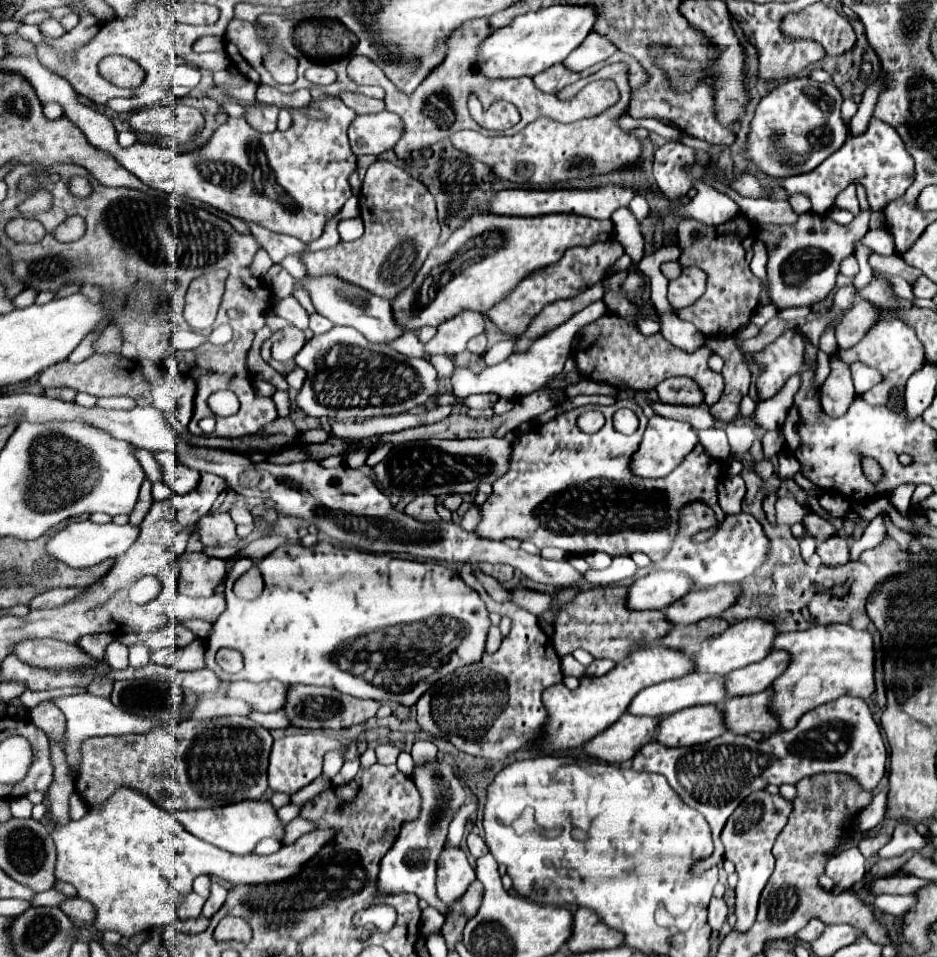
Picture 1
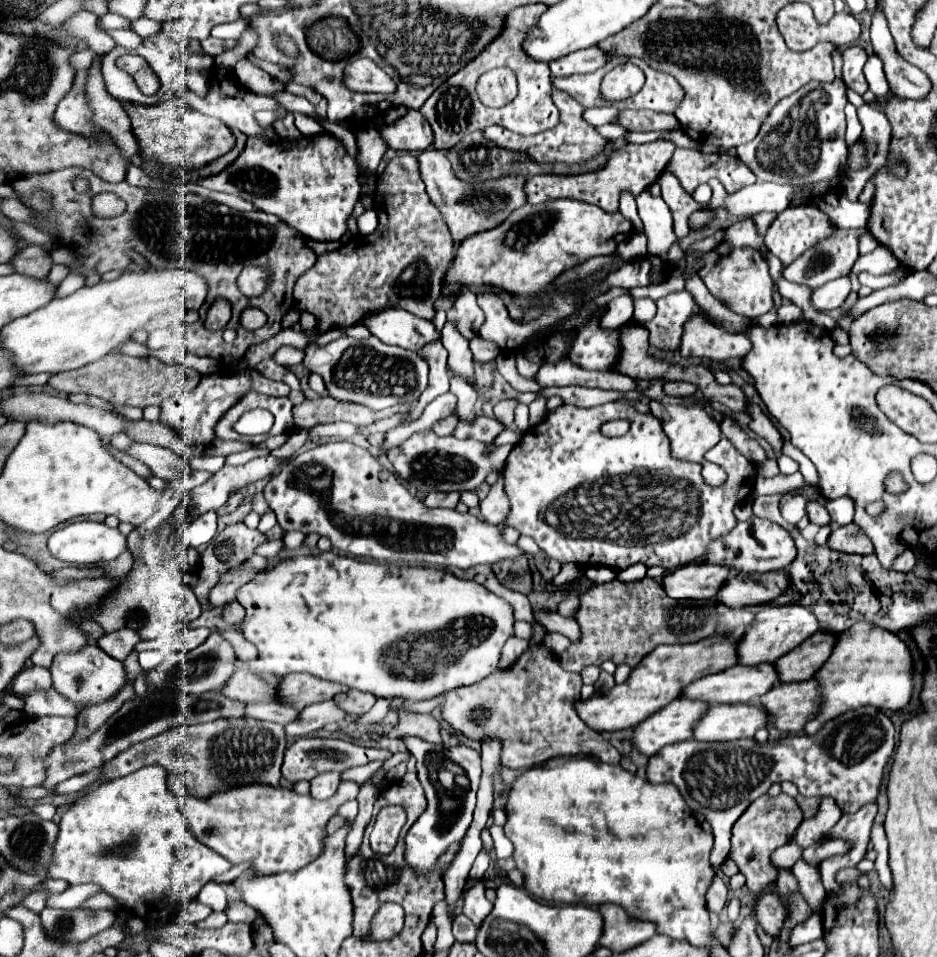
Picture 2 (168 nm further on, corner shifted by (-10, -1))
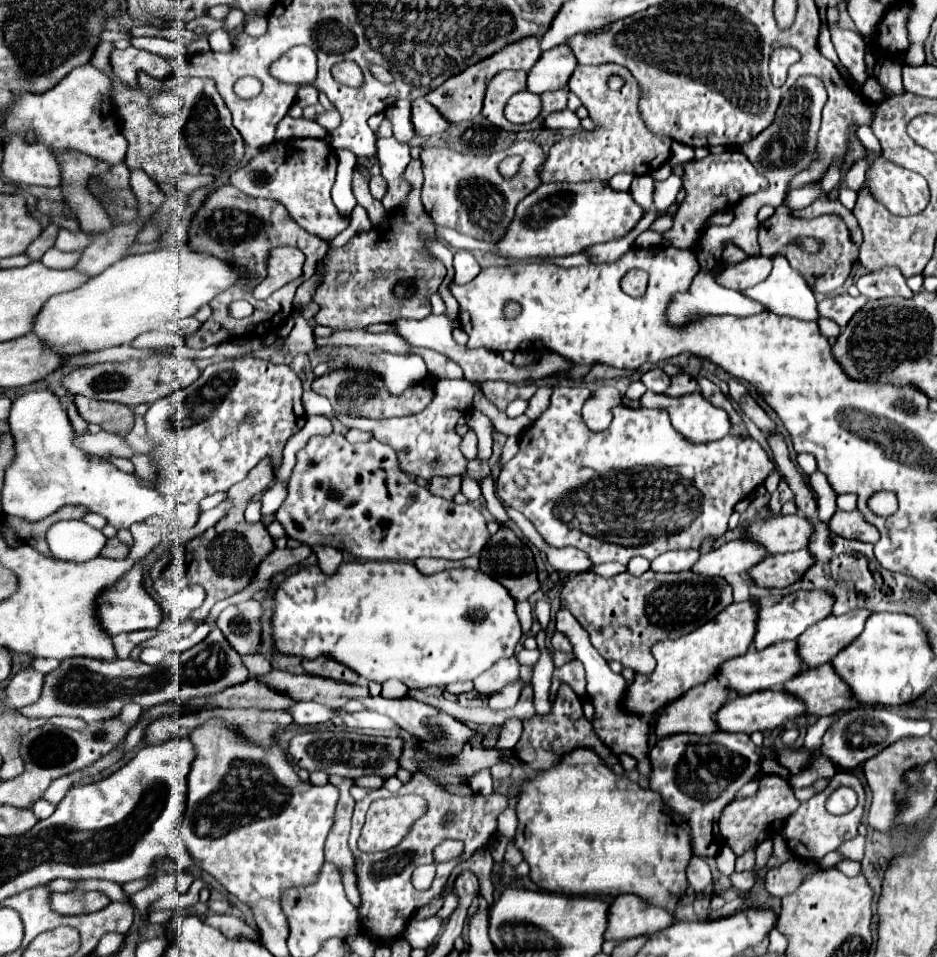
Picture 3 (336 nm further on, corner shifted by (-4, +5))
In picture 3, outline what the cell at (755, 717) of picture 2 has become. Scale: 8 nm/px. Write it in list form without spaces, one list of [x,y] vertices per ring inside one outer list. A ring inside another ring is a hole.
[[[764,690],[764,692],[752,692],[748,696],[736,696],[730,698],[716,714],[718,730],[730,730],[730,732],[744,732],[752,734],[756,730],[774,730],[782,724],[796,722],[804,714],[804,704],[796,698],[786,694],[784,690]]]

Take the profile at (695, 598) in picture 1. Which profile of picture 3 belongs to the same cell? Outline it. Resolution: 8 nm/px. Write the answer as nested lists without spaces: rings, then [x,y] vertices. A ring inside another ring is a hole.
[[[804,548],[798,552],[766,556],[764,562],[758,562],[748,574],[752,582],[760,588],[786,588],[798,582],[812,564],[814,560]]]

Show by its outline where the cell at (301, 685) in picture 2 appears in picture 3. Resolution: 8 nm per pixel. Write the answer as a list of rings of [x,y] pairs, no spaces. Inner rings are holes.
[[[318,658],[314,662],[302,662],[302,668],[312,674],[312,676],[320,676],[320,678],[332,678],[338,682],[346,682],[346,684],[360,684],[362,680],[358,678],[358,674],[354,674],[350,668],[330,660],[330,658]]]

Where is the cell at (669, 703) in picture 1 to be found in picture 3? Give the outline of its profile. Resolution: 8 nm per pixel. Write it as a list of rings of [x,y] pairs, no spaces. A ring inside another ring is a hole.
[[[776,642],[764,650],[748,650],[742,656],[730,658],[716,670],[716,678],[726,678],[726,686],[734,690],[736,694],[752,694],[756,690],[770,690],[770,688],[782,688],[788,678],[794,678],[802,670],[802,662],[796,654],[796,642]]]

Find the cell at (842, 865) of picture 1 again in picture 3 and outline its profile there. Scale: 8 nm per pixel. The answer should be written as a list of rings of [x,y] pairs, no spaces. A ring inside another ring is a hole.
[[[838,770],[826,790],[822,790],[820,794],[816,794],[814,798],[810,798],[808,802],[802,802],[800,808],[788,818],[788,822],[786,822],[786,840],[788,842],[796,842],[796,846],[794,846],[794,854],[796,856],[820,862],[828,852],[836,850],[842,842],[848,842],[848,840],[852,840],[852,838],[858,836],[858,826],[860,826],[862,816],[864,816],[864,806],[866,806],[866,790],[864,790],[864,784],[860,782],[860,778],[856,778],[852,772],[844,772],[844,770],[840,772]],[[840,784],[856,790],[856,794],[858,794],[858,806],[852,812],[844,814],[844,816],[832,816],[826,810],[826,800],[828,800],[828,796],[836,788],[840,788]]]

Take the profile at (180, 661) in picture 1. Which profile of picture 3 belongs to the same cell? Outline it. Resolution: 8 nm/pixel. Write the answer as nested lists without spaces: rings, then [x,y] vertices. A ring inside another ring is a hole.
[[[214,628],[200,644],[196,644],[194,648],[182,652],[182,654],[166,654],[166,658],[156,664],[156,666],[148,666],[140,660],[120,660],[116,658],[116,662],[100,662],[96,658],[68,658],[62,660],[60,666],[46,674],[44,678],[44,690],[38,702],[34,702],[32,706],[22,708],[20,714],[28,716],[28,718],[50,718],[50,716],[76,716],[82,718],[84,722],[96,722],[96,720],[106,720],[106,718],[114,718],[116,714],[120,714],[122,706],[126,702],[138,702],[140,706],[156,706],[156,704],[164,704],[164,702],[172,702],[172,700],[188,700],[192,696],[204,696],[204,694],[214,694],[220,692],[228,686],[236,686],[248,680],[248,670],[242,664],[240,654],[236,654],[236,650],[232,650],[230,642],[224,638],[224,634],[220,634],[218,628]]]

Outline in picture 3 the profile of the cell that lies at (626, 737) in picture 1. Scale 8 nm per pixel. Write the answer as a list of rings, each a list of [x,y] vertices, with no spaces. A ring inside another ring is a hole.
[[[710,678],[708,682],[688,690],[686,694],[682,694],[680,698],[676,698],[674,702],[666,704],[662,708],[662,712],[658,712],[656,720],[654,720],[654,734],[658,738],[664,736],[672,736],[672,734],[712,734],[716,732],[716,722],[714,722],[714,714],[720,710],[720,706],[730,698],[732,690],[728,690],[728,686],[720,684],[720,680]]]

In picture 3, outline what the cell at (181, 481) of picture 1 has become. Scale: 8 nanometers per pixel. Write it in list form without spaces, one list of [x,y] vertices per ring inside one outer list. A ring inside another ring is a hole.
[[[98,432],[98,434],[78,434],[76,442],[82,450],[104,456],[104,454],[114,454],[122,458],[132,458],[134,450],[128,446],[128,442],[118,436],[118,434],[108,434],[108,432]]]

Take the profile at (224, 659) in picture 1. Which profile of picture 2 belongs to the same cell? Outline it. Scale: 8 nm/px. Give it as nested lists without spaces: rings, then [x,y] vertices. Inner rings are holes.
[[[226,630],[226,632],[222,632],[228,640],[230,640],[230,644],[234,646],[234,650],[236,650],[236,656],[240,658],[240,660],[256,660],[258,658],[258,650],[256,650],[256,646],[254,644],[250,644],[244,636],[240,636],[236,630]]]

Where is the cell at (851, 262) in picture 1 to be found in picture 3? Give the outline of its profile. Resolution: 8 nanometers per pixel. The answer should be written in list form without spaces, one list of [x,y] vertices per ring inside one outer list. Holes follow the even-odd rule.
[[[896,268],[866,272],[858,278],[856,286],[868,298],[900,296],[911,299],[915,295],[907,286],[904,276],[900,274],[900,270],[896,270]]]

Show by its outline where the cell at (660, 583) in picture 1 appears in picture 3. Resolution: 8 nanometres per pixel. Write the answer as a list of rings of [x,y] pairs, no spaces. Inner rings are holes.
[[[732,540],[716,550],[710,550],[708,554],[702,554],[692,570],[696,570],[696,574],[724,578],[726,574],[740,574],[750,570],[764,556],[766,550],[760,544],[752,540]]]

